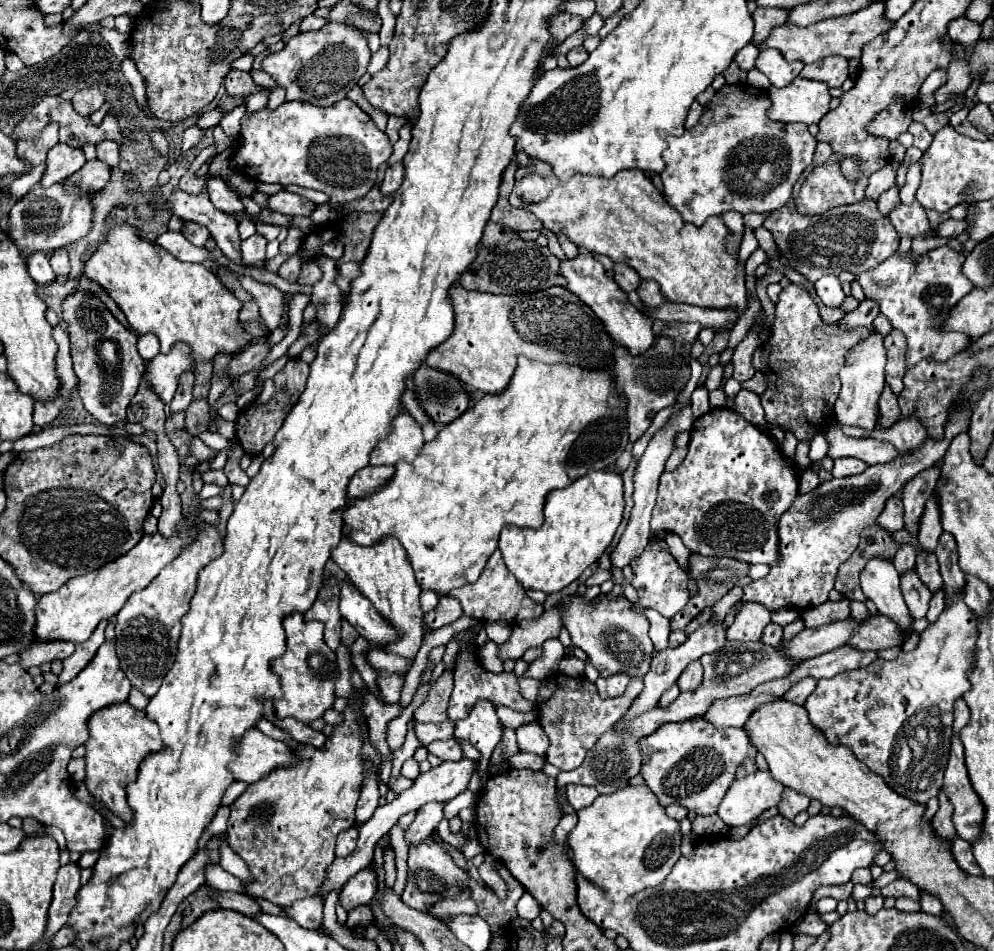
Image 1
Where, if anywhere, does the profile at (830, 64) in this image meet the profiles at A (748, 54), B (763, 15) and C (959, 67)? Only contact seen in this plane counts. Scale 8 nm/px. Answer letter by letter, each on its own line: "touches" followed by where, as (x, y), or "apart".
A: apart
B: apart
C: apart

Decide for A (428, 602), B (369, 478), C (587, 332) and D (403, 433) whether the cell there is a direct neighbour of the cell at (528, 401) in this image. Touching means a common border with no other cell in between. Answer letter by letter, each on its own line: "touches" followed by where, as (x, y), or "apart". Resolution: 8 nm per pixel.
A: touches (432, 590)
B: touches (380, 488)
C: touches (541, 362)
D: touches (413, 459)

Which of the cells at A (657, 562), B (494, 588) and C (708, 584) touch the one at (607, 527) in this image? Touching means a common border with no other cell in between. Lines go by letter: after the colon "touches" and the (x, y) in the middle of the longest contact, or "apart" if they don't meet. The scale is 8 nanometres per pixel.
A: apart
B: touches (511, 572)
C: apart

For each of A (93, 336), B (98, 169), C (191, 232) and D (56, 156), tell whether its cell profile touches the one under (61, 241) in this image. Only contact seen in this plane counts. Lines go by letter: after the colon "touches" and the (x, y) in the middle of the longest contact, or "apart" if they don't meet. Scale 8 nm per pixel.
A: apart
B: touches (78, 187)
C: apart
D: touches (50, 184)

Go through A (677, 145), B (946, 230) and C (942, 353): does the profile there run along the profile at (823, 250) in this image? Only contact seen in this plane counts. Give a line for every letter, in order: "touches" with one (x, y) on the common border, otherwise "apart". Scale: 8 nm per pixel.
A: touches (780, 207)
B: apart
C: touches (876, 264)

